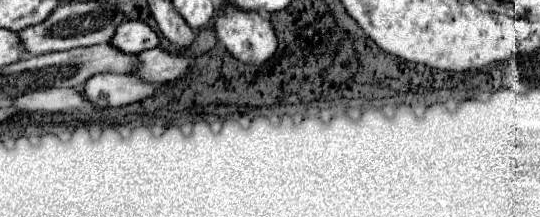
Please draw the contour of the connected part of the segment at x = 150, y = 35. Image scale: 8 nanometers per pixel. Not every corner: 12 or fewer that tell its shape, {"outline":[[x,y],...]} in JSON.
{"outline":[[141,19],[117,27],[113,45],[125,53],[159,47],[157,33]]}

